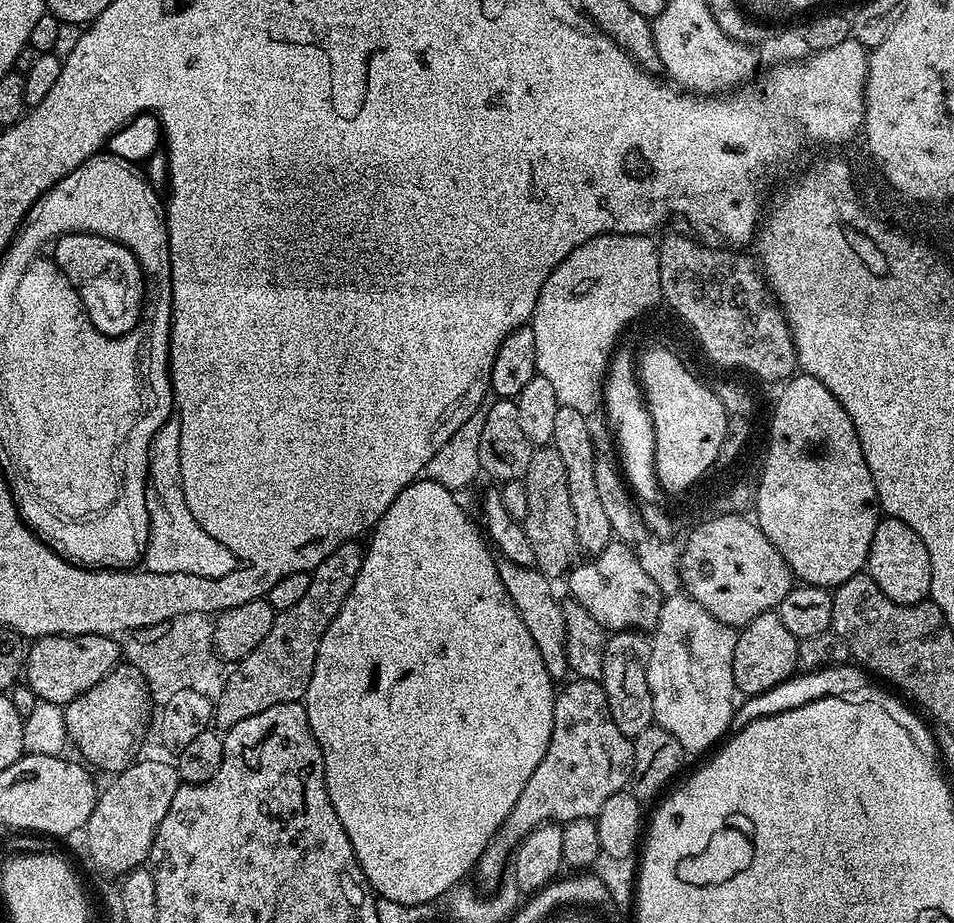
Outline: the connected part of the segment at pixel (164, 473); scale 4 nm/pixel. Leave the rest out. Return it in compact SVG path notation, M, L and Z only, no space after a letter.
M175 416L168 418L150 442L147 456L146 510L149 538L142 557L145 571L222 578L239 567L240 561L236 555L198 526L197 519L186 505L181 478L181 422Z

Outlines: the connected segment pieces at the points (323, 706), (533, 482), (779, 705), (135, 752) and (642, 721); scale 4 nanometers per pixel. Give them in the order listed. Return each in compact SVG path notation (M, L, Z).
M421 478L412 484L407 484L402 490L402 494L398 494L398 498L394 498L394 502L390 502L390 510L386 510L386 514L382 514L382 518L370 533L372 541L366 544L362 570L358 574L358 578L354 578L354 586L350 590L346 602L342 602L342 606L338 610L338 614L330 622L326 634L322 634L322 642L318 646L318 654L314 662L314 674L310 678L308 693L305 694L302 701L310 722L310 730L322 750L324 781L328 787L330 802L338 814L338 822L342 822L342 830L346 830L346 838L350 838L350 846L366 874L368 885L372 887L373 893L379 899L389 899L391 902L411 906L425 906L424 904L438 899L440 895L443 897L445 894L450 893L455 886L465 879L463 876L467 872L469 875L475 869L477 862L480 861L480 856L486 850L486 846L496 837L496 831L506 822L510 810L514 810L514 802L518 802L518 794L522 794L526 782L530 782L530 774L534 774L534 770L538 770L538 762L542 762L542 758L550 746L550 734L554 722L556 692L554 691L552 676L546 670L546 662L542 662L542 654L538 654L538 646L534 646L534 638L530 638L530 630L526 630L526 622L522 622L514 602L510 602L510 594L506 594L506 586L502 586L502 578L498 578L496 556L486 539L485 533L479 527L476 529L472 525L471 518L464 513L463 506L456 501L456 498L458 496L455 491L439 485L434 480Z
M540 446L530 458L527 474L522 478L526 486L526 518L522 521L526 530L526 538L530 538L530 546L534 549L536 559L535 571L549 578L563 577L573 567L572 555L577 555L576 527L574 526L574 509L570 502L570 482L566 482L566 465L562 462L562 454L551 446Z
M847 664L838 667L821 668L814 672L800 672L790 679L784 680L778 686L771 688L762 695L752 696L745 699L744 704L735 709L729 724L731 733L738 733L749 724L750 721L758 720L764 716L772 716L774 713L788 712L790 709L798 709L802 705L808 705L812 701L821 700L824 697L838 697L844 701L854 701L859 704L865 703L868 696L869 675L857 665Z
M121 662L86 694L63 705L71 747L76 747L93 769L101 768L107 774L125 772L139 757L139 748L154 720L152 695L144 673L143 667Z
M640 630L614 632L608 636L608 645L604 651L604 674L602 683L610 706L610 714L618 730L629 738L642 734L642 730L653 727L654 702L650 694L648 681L648 663L652 645L649 637Z

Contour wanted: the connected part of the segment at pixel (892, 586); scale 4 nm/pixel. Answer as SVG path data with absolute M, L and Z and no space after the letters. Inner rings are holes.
M890 516L882 518L878 522L878 526L874 530L874 538L870 542L866 572L880 587L882 594L894 602L921 604L924 600L929 599L930 578L932 577L930 554L922 542L922 538L918 538L918 534L914 534L914 530L910 530L910 526L906 526L906 522L902 522L898 518Z

